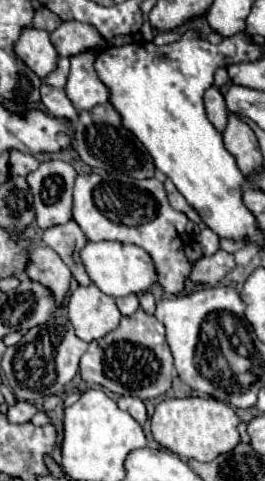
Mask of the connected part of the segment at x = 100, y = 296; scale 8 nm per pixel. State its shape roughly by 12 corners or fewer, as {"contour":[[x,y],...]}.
{"contour":[[94,284],[70,296],[76,336],[98,340],[118,326],[114,298]]}

